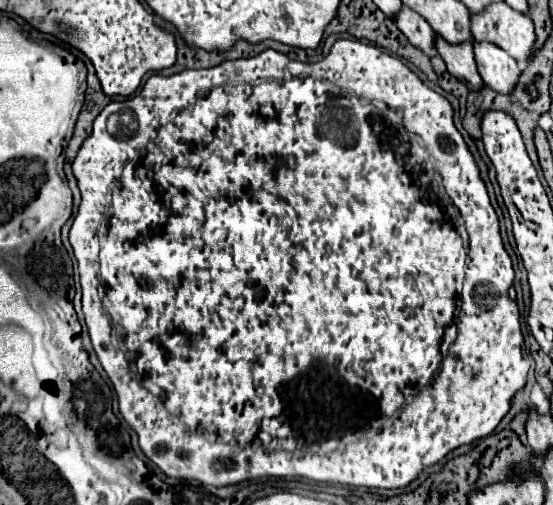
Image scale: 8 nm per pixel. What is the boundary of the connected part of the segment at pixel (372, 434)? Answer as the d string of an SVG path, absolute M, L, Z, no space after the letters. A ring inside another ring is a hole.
M346 38L336 40L330 54L314 66L298 62L298 60L290 60L286 54L280 54L276 50L264 50L258 56L240 58L240 60L226 60L220 66L214 66L208 70L184 70L184 72L174 74L174 76L150 76L146 80L146 84L142 86L140 94L136 94L134 98L128 98L128 100L122 100L122 102L110 102L98 114L98 118L94 120L92 134L84 140L76 160L72 162L72 170L74 170L74 176L78 180L78 188L82 192L82 202L80 202L78 214L76 214L72 228L70 228L70 244L72 244L74 256L78 260L82 287L82 310L84 310L86 322L90 326L88 330L90 330L92 346L94 346L98 360L100 360L102 368L106 370L106 374L108 374L108 378L118 394L120 414L138 432L142 452L166 476L198 480L198 482L210 484L210 486L228 486L228 484L238 484L238 482L260 478L260 476L302 476L302 478L310 478L316 482L332 482L332 484L346 484L346 486L404 488L426 466L442 460L450 450L454 450L462 444L470 444L478 438L490 436L494 432L494 428L498 426L498 422L510 410L510 398L514 396L514 392L526 384L526 374L528 374L530 364L528 364L528 358L524 354L521 316L518 314L516 302L512 302L508 298L508 290L510 290L512 280L514 280L512 262L502 246L502 238L500 238L500 230L498 230L498 216L490 204L490 198L486 194L486 186L480 180L478 166L476 166L468 146L464 144L464 138L460 136L460 132L456 130L456 126L452 122L452 106L442 94L430 90L401 58L373 44L362 44L358 40L346 40ZM408 384L430 384L430 386L422 388L422 392L416 392L416 390L406 390Z

